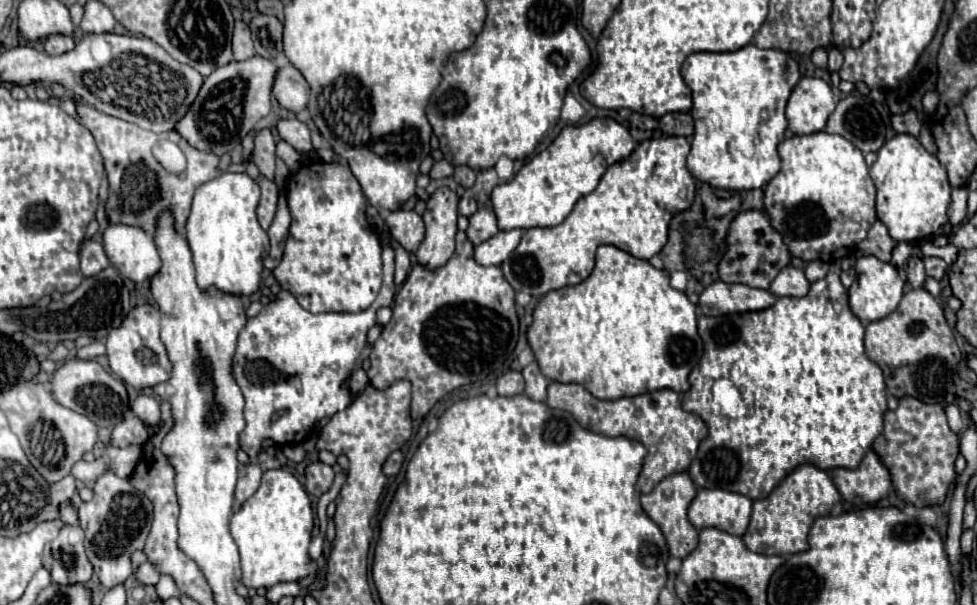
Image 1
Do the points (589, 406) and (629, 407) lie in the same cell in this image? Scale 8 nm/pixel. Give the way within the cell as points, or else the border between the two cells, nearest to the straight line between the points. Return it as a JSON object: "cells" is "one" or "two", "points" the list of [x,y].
{"cells":"one","points":[[628,406]]}

